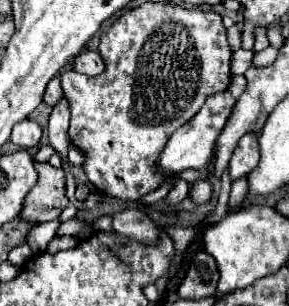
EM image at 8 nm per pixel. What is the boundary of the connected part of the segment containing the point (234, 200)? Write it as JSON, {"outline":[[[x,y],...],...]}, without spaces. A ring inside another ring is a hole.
{"outline":[[[239,178],[233,182],[233,188],[231,188],[231,196],[229,196],[229,212],[235,212],[241,208],[243,204],[243,198],[247,194],[247,180],[245,178]]]}

